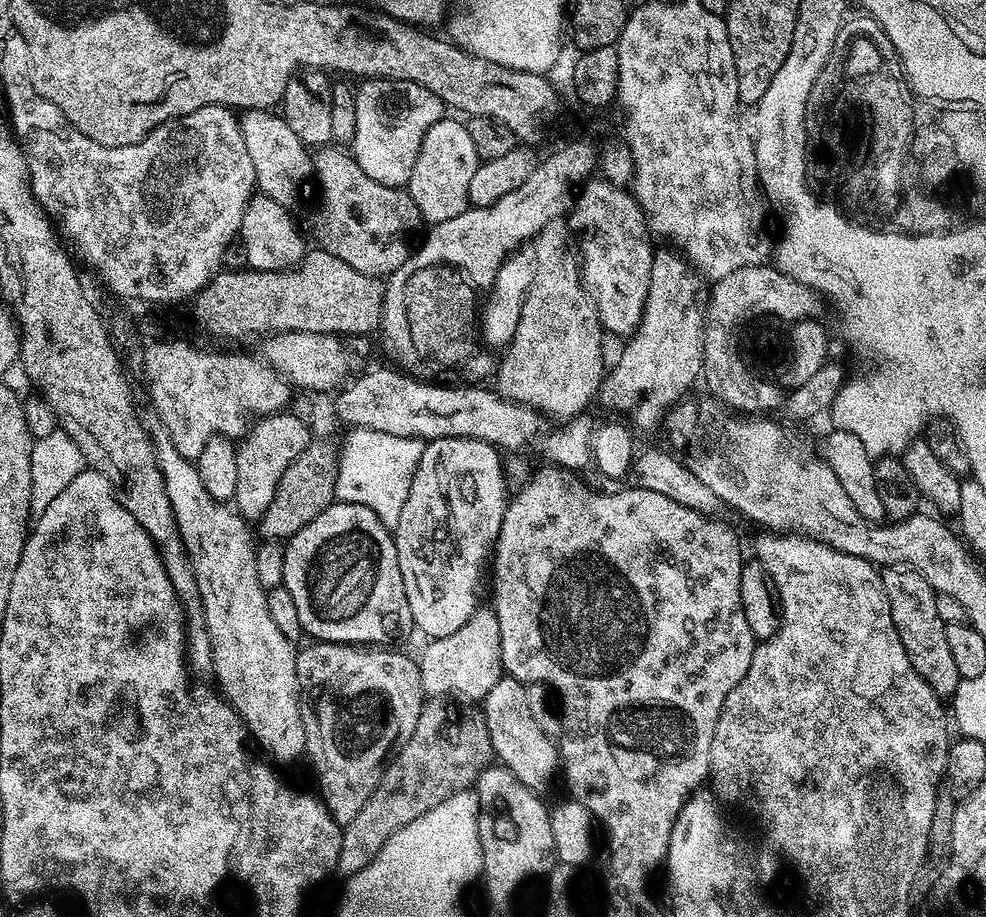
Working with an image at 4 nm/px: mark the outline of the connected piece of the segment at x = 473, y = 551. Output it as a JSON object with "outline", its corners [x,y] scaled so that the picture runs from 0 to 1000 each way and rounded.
{"outline":[[[448,477],[446,480],[435,480],[431,483],[430,494],[422,509],[420,521],[416,526],[416,539],[412,543],[412,552],[408,552],[408,565],[404,565],[404,574],[400,578],[400,588],[404,600],[404,617],[408,622],[408,635],[412,639],[412,656],[416,656],[418,679],[423,686],[427,685],[431,689],[431,695],[445,696],[452,691],[460,691],[460,687],[465,687],[465,683],[473,683],[473,678],[482,670],[488,658],[487,631],[491,628],[491,614],[493,616],[496,614],[497,603],[506,586],[513,553],[513,540],[511,541],[513,520],[509,497],[506,495],[508,494],[503,485],[482,480],[479,477]]]}

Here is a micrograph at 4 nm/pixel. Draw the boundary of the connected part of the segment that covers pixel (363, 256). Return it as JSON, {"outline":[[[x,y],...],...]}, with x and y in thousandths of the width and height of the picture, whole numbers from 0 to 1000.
{"outline":[[[345,159],[326,160],[318,170],[318,192],[325,195],[325,227],[316,231],[316,257],[319,269],[347,281],[363,299],[391,303],[414,285],[414,261],[428,244],[424,225],[410,205],[394,205],[379,198],[356,165]]]}

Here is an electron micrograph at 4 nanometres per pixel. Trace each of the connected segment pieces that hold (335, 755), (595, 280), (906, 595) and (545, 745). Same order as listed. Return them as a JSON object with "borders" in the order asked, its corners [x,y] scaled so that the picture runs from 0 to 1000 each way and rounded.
{"borders":[[[[312,700],[312,703],[307,708],[306,706],[301,710],[300,713],[300,738],[302,739],[302,744],[304,745],[304,752],[306,756],[306,762],[304,766],[304,782],[306,783],[306,787],[308,788],[308,799],[310,800],[310,809],[308,810],[310,817],[311,828],[316,828],[316,838],[318,841],[325,845],[325,859],[324,863],[327,865],[327,871],[329,878],[331,879],[331,883],[335,883],[335,888],[339,893],[341,893],[342,899],[348,901],[350,899],[355,897],[359,893],[360,890],[363,889],[363,883],[367,883],[367,879],[371,879],[371,875],[375,870],[375,866],[379,863],[382,857],[384,850],[387,848],[388,840],[398,828],[400,828],[401,823],[408,818],[408,814],[411,814],[413,810],[413,806],[416,805],[417,800],[420,798],[420,792],[424,788],[425,776],[428,774],[430,767],[432,764],[432,760],[430,758],[430,749],[426,744],[426,726],[425,723],[421,719],[418,720],[413,715],[410,711],[394,711],[398,709],[390,709],[385,704],[362,704],[359,702],[335,702],[332,700]]],[[[615,194],[604,195],[597,195],[583,210],[578,224],[579,248],[588,249],[588,270],[586,266],[588,309],[602,329],[604,340],[609,345],[609,356],[614,363],[621,365],[622,362],[625,366],[637,369],[649,357],[649,351],[654,345],[653,336],[655,323],[659,316],[659,290],[663,266],[659,261],[657,244],[653,240],[653,230],[646,222],[644,213],[640,208],[626,205]]],[[[922,615],[900,616],[892,629],[899,643],[899,652],[903,656],[907,687],[911,687],[911,696],[915,696],[915,704],[919,709],[919,718],[923,718],[923,726],[927,726],[929,734],[941,745],[949,759],[967,760],[975,740],[963,713],[963,704],[959,701],[958,678],[951,672],[951,647]]],[[[514,735],[508,736],[497,757],[489,766],[489,786],[496,798],[497,809],[502,820],[502,828],[510,836],[515,838],[533,858],[541,864],[551,865],[551,859],[560,851],[560,845],[565,845],[568,838],[568,821],[566,811],[555,797],[548,794],[547,787],[538,776],[535,764],[537,751],[527,742]]]]}

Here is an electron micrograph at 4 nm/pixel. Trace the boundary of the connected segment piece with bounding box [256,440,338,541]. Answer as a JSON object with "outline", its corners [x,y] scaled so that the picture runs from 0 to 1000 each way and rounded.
{"outline":[[[324,480],[312,484],[306,493],[290,510],[283,522],[279,534],[278,546],[274,547],[270,561],[264,564],[261,574],[266,587],[271,590],[295,588],[306,574],[312,573],[318,565],[334,553],[341,538],[341,507],[343,505],[342,490]]]}

